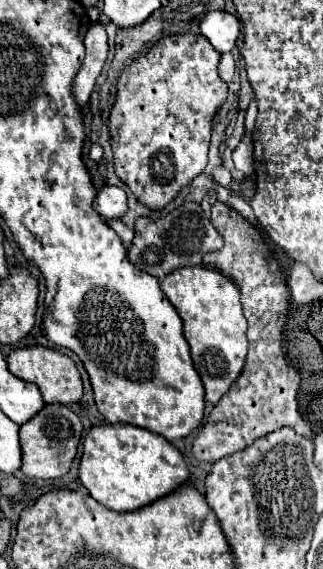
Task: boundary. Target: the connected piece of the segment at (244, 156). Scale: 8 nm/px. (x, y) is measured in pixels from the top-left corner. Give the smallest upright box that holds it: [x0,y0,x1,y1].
[232,136,254,174]

